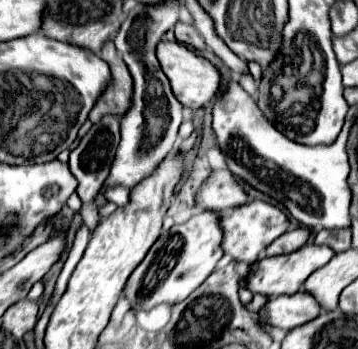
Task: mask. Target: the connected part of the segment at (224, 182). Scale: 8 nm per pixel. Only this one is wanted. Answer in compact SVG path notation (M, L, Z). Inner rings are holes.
M213 170L197 194L197 208L225 212L251 202L243 186L229 170Z

